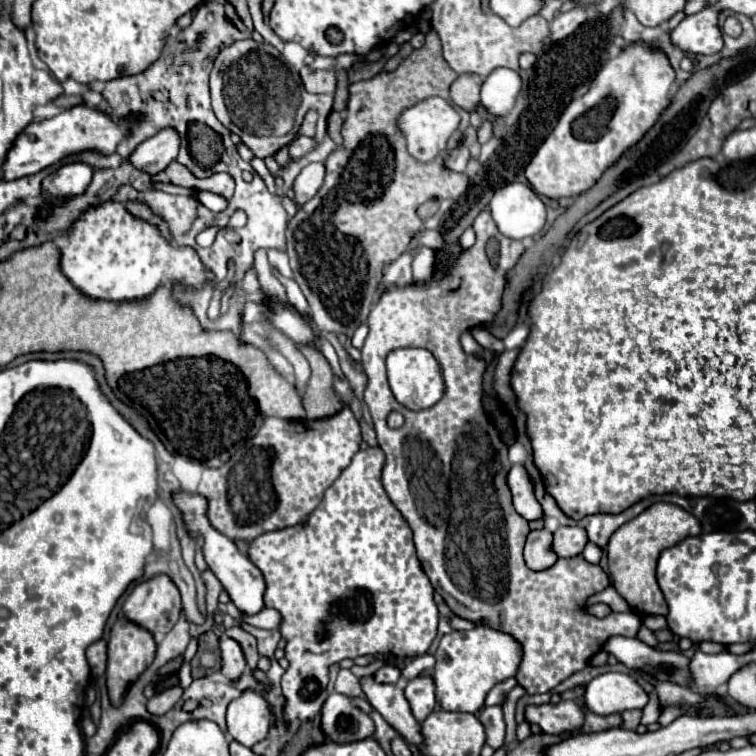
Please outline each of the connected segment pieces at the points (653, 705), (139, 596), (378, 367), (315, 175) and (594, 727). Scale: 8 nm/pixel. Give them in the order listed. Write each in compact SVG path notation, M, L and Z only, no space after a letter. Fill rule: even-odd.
M648 692L648 704L644 706L644 716L642 716L642 724L648 726L650 722L658 720L660 714L660 702L658 702L658 694L656 692Z
M160 574L148 582L140 582L124 602L124 616L146 628L150 634L166 634L176 624L182 604L174 582Z
M476 232L476 244L468 250L462 250L454 264L444 264L444 252L436 252L436 262L432 278L424 282L412 282L406 286L388 286L378 302L374 304L368 316L368 336L362 346L362 368L368 374L368 386L364 392L364 402L370 408L374 428L378 434L378 444L386 454L386 466L382 472L384 488L402 512L414 532L414 544L422 570L430 580L438 580L442 596L448 600L452 612L474 624L486 624L494 630L510 634L522 646L522 660L516 670L518 686L526 690L528 696L550 692L568 676L580 672L588 666L590 658L602 650L604 642L610 636L636 636L640 628L640 618L634 612L596 618L586 612L586 600L592 594L602 592L610 582L606 572L598 564L590 564L582 554L576 558L558 558L548 570L528 570L524 562L524 542L530 532L528 520L524 520L512 504L512 494L506 482L506 476L512 468L508 460L508 446L502 442L498 428L488 420L482 404L482 378L486 372L486 362L482 358L470 356L460 346L460 334L476 326L490 324L500 310L502 292L506 280L492 268L486 256L486 242L490 238L500 238L498 232ZM404 346L428 348L438 362L442 362L446 392L438 404L426 410L412 412L400 402L396 402L388 376L386 376L386 356ZM392 410L404 414L406 422L402 428L392 430L386 424L386 418Z
M320 162L308 164L302 168L302 172L298 174L296 182L294 182L294 202L298 206L302 206L304 202L308 202L308 198L312 198L316 194L316 190L320 190L320 186L324 184L324 174L326 174L326 166Z
M584 708L584 714L586 714L586 722L582 726L582 732L602 732L602 730L616 728L622 724L620 716L596 716L586 708Z

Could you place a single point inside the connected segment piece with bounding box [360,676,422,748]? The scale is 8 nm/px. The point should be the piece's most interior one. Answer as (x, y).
(391, 703)

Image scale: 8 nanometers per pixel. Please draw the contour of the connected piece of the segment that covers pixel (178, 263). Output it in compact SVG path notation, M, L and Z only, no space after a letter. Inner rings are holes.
M106 202L98 208L90 208L80 216L80 220L68 230L68 246L62 248L62 260L60 260L62 272L70 278L70 282L84 292L90 298L96 300L116 300L116 302L130 302L138 298L150 296L160 284L190 284L190 286L202 286L208 278L212 278L198 254L192 248L178 248L166 242L154 226L150 226L144 220L136 220L120 202Z

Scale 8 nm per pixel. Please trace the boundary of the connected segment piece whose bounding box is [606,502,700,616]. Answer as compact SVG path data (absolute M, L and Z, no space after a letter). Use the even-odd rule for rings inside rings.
M668 502L652 504L642 514L632 518L632 522L626 522L624 526L620 526L616 534L612 534L606 546L610 580L616 592L630 604L634 612L660 614L660 616L668 614L664 594L656 582L656 560L662 550L678 544L688 536L700 536L700 522L684 508Z

